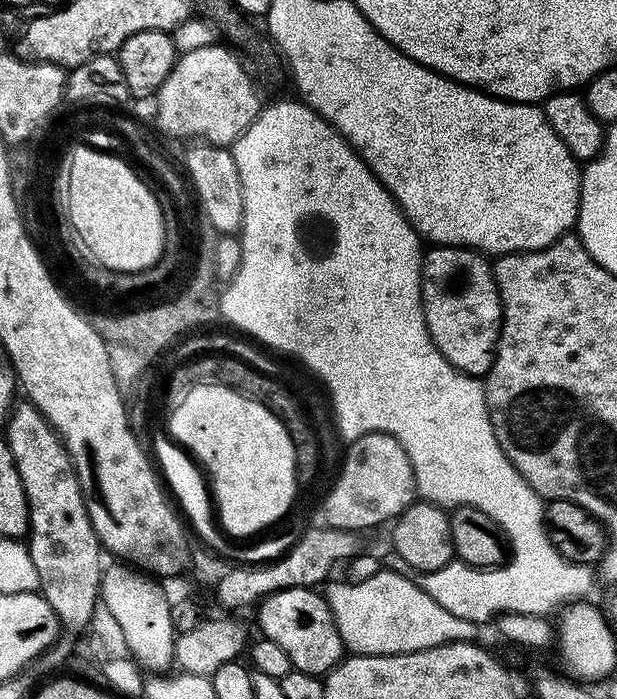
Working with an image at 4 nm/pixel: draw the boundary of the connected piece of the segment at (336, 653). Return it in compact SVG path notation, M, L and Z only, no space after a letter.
M287 588L265 596L258 605L263 639L278 642L286 650L293 669L311 676L323 677L346 655L334 614L327 599L310 588Z

